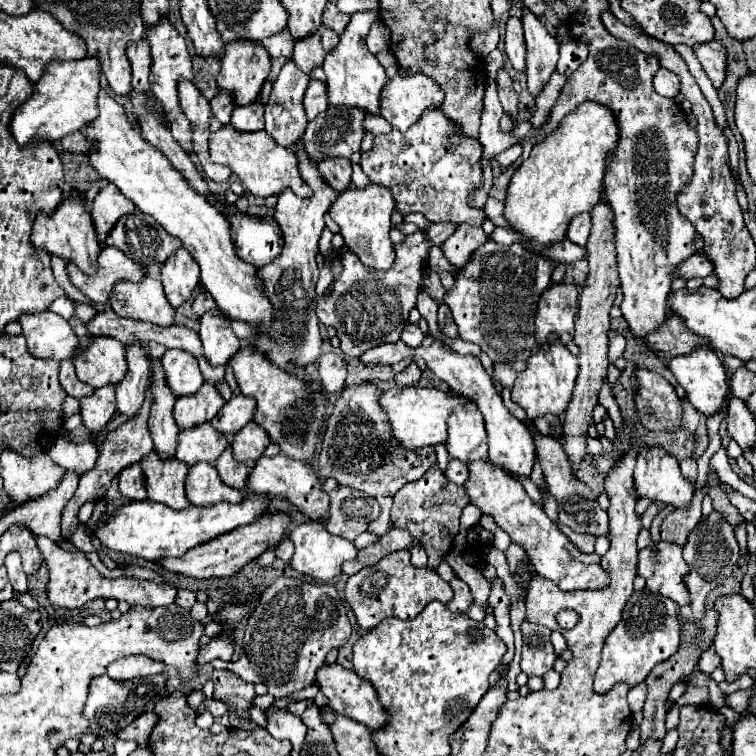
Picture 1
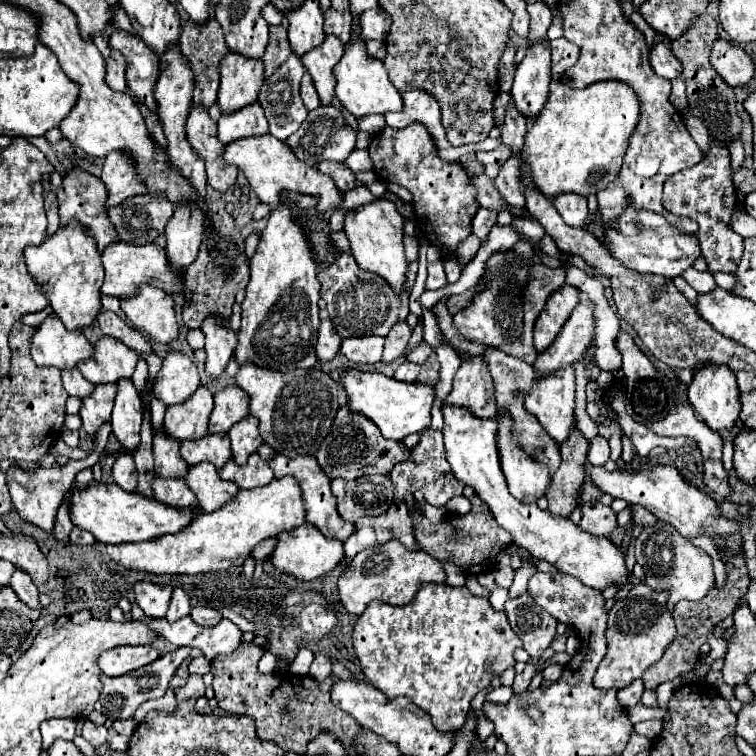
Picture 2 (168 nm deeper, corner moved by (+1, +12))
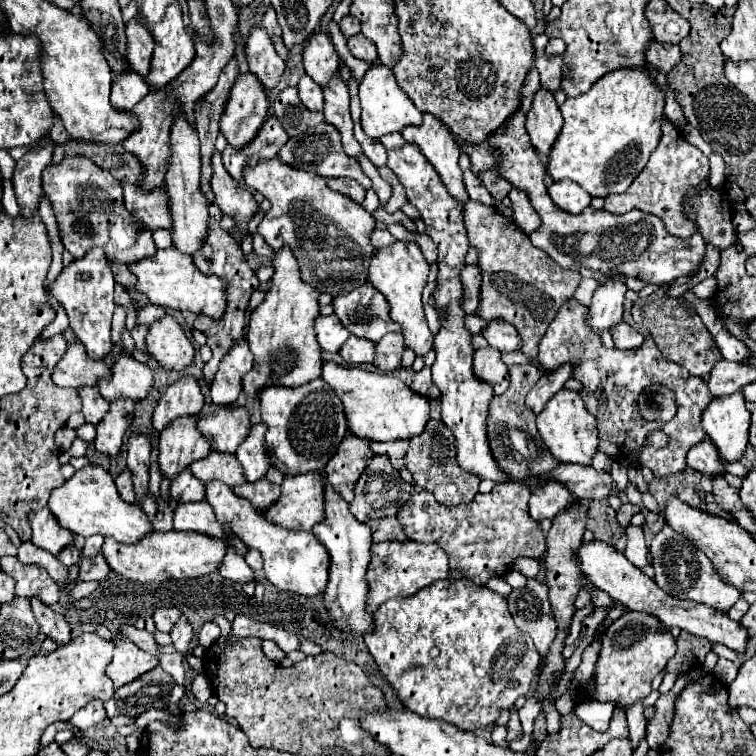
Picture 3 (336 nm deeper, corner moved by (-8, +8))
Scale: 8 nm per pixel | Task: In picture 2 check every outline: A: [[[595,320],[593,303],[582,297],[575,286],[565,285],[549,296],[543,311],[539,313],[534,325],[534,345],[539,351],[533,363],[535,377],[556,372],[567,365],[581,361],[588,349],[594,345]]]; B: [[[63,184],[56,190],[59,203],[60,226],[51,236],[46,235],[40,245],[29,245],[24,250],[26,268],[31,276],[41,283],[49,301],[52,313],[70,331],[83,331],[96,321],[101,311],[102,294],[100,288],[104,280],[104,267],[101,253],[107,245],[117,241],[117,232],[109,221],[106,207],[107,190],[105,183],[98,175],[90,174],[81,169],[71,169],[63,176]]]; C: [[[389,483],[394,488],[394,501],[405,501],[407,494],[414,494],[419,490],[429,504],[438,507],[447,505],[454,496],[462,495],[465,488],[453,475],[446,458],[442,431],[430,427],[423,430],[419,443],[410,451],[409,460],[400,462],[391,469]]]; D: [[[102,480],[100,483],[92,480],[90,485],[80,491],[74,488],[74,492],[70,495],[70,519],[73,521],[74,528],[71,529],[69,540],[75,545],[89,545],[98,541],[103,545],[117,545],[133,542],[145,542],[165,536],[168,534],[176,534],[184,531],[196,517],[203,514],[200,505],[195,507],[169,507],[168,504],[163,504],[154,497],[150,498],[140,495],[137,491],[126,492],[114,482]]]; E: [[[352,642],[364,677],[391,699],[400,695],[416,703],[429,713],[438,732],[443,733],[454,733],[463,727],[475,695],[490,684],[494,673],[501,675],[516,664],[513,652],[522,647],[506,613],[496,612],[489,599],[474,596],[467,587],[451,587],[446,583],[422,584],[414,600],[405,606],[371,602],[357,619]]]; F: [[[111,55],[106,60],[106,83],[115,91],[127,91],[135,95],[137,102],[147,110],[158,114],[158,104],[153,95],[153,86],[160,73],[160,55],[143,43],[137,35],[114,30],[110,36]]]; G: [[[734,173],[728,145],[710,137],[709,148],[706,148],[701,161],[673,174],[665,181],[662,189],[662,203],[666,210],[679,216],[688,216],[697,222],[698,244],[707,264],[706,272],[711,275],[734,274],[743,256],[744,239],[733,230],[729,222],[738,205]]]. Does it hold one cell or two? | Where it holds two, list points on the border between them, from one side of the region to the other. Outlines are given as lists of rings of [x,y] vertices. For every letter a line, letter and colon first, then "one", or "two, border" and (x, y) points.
A: two, border (581, 296), (552, 342), (539, 352)
B: two, border (60, 225), (66, 224), (74, 218), (76, 219), (94, 240), (100, 253)
C: one
D: two, border (74, 526), (77, 525), (87, 530), (96, 540)
E: one
F: two, border (112, 49), (116, 49), (125, 59), (127, 90)
G: one

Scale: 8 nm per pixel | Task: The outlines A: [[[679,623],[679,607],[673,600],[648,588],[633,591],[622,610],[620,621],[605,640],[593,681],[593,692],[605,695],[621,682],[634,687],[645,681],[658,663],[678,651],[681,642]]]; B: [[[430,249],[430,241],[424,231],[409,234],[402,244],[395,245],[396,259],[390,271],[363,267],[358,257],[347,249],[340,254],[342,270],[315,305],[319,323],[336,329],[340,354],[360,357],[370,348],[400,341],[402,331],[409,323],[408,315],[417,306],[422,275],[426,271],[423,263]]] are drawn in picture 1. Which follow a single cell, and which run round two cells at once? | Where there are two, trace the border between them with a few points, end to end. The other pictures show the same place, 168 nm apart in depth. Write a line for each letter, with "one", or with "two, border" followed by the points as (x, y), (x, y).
A: one
B: one

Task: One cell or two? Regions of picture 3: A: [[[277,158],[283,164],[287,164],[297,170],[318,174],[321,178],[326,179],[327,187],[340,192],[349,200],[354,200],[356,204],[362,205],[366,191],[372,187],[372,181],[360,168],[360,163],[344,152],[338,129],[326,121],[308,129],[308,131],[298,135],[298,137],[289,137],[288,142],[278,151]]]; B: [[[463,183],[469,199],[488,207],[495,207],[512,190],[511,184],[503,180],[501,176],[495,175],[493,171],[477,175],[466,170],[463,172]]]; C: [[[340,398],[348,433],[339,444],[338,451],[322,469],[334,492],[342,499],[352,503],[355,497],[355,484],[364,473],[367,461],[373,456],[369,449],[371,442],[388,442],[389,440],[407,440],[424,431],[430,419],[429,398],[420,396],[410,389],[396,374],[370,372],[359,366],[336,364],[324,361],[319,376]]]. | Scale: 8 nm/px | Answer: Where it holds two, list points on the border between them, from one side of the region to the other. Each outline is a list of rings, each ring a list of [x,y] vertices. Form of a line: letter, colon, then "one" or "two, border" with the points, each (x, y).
A: two, border (326, 179), (330, 177), (352, 178), (367, 190)
B: two, border (479, 175), (479, 181), (492, 196), (495, 204)
C: two, border (348, 432), (365, 438), (370, 443)

